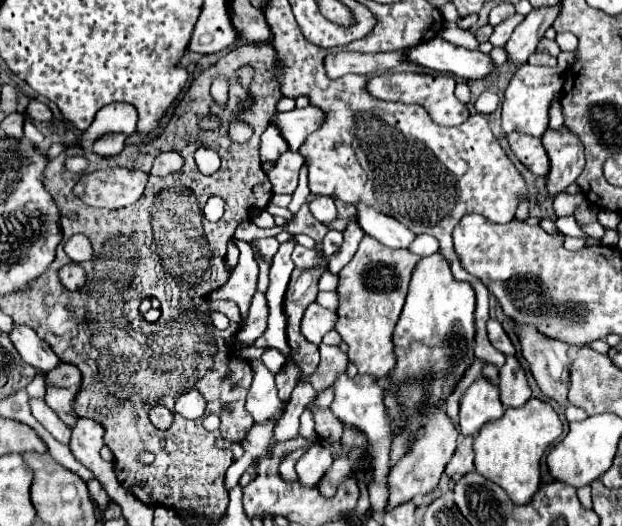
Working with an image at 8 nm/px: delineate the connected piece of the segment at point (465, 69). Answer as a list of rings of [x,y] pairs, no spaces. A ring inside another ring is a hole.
[[[439,35],[417,47],[411,47],[407,51],[405,61],[439,71],[439,73],[455,75],[463,81],[481,79],[495,69],[489,55],[485,55],[481,51],[469,51],[463,47],[451,45],[449,41],[445,41]]]

